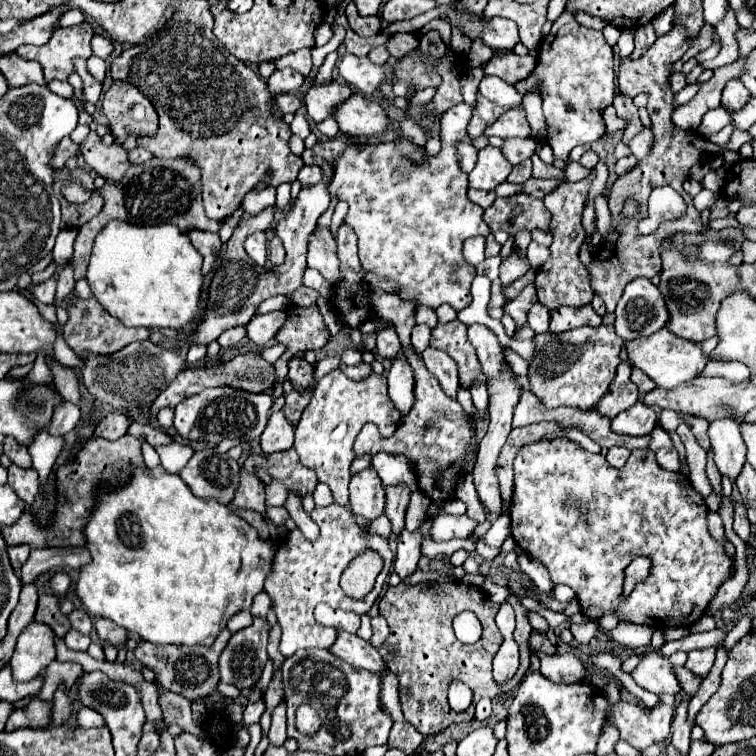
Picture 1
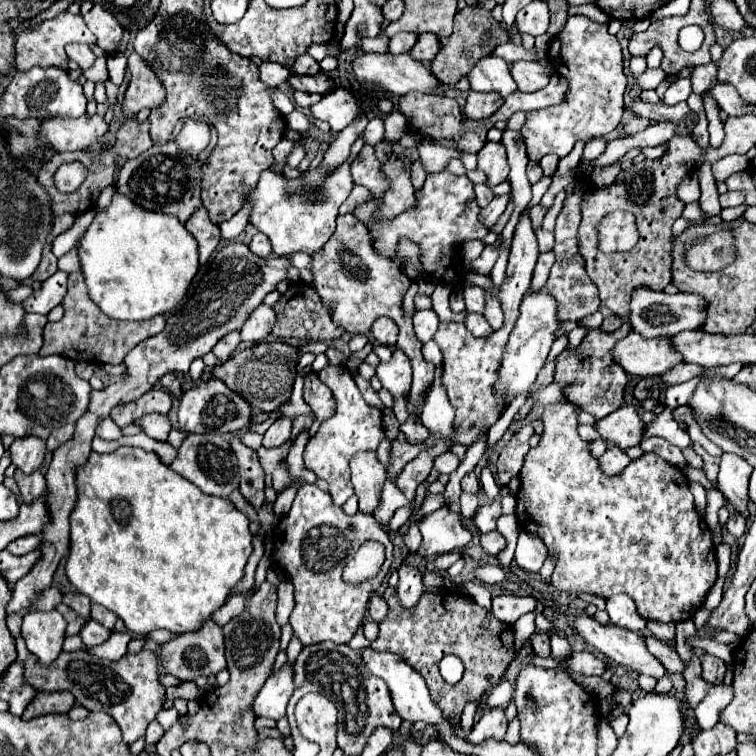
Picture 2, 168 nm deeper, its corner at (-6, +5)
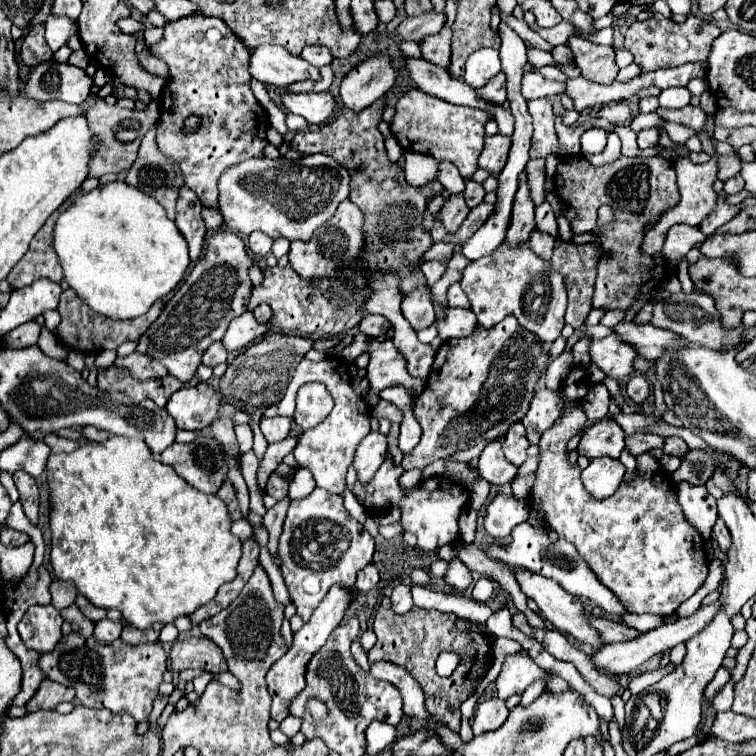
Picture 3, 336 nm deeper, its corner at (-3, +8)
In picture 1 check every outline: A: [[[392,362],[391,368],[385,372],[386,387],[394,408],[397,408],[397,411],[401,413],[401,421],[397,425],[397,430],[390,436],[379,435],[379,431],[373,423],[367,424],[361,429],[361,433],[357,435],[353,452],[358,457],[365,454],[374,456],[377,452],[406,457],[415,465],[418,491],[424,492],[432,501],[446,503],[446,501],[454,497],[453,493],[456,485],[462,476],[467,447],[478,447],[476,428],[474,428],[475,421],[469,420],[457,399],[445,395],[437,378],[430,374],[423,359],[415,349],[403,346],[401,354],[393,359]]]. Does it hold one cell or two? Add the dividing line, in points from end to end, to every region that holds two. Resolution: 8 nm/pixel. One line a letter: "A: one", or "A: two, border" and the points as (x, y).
A: two, border (401, 353), (413, 374), (412, 404), (402, 417)

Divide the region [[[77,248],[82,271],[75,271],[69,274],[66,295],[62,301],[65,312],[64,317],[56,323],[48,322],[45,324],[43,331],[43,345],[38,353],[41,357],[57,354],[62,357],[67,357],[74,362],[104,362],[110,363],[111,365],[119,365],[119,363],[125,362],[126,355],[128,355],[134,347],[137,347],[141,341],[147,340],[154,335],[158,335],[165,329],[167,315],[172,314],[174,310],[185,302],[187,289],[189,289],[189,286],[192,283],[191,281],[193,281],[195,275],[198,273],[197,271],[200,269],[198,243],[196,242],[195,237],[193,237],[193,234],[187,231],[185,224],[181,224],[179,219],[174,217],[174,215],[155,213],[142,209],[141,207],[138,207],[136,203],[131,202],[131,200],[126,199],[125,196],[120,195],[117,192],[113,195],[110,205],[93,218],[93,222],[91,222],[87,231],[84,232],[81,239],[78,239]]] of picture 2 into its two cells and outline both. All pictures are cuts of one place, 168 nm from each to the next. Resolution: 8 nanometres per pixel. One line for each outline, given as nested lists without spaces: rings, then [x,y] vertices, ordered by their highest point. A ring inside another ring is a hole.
[[[115,193],[107,208],[93,218],[81,239],[78,255],[88,295],[105,315],[120,321],[146,321],[156,315],[172,314],[185,302],[187,289],[200,269],[198,243],[174,215],[155,213],[138,207]]]
[[[71,272],[67,281],[67,291],[62,301],[64,317],[56,323],[48,322],[43,331],[43,345],[38,355],[47,357],[57,354],[74,362],[104,362],[119,365],[126,355],[143,340],[158,335],[165,329],[167,316],[156,315],[146,321],[120,321],[111,319],[92,302],[88,295],[83,272]]]

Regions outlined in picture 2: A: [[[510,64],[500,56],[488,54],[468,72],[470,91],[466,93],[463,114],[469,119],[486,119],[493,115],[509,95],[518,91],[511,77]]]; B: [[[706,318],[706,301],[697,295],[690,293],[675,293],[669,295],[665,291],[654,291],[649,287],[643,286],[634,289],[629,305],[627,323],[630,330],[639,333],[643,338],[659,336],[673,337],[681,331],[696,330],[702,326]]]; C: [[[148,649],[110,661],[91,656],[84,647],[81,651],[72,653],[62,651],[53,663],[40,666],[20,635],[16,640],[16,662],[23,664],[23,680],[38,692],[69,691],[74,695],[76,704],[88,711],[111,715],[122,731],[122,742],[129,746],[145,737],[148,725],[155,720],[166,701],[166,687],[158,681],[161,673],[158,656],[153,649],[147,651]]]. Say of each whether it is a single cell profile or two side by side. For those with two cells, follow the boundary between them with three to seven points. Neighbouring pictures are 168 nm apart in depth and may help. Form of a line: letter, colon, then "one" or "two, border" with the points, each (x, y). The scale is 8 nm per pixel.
A: two, border (470, 90), (494, 91), (503, 100)
B: one
C: one

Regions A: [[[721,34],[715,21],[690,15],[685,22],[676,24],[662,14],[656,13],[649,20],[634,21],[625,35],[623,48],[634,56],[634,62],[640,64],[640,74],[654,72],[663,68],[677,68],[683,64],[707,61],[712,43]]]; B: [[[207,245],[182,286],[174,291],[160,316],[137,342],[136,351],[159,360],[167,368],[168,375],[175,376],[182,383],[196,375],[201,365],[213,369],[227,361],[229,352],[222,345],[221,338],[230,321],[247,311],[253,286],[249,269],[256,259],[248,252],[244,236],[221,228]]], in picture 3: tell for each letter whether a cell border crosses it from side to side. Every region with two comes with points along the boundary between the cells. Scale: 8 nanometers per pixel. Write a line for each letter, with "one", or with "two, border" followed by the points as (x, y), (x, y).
A: one
B: two, border (220, 341), (216, 340), (201, 355), (201, 364)

